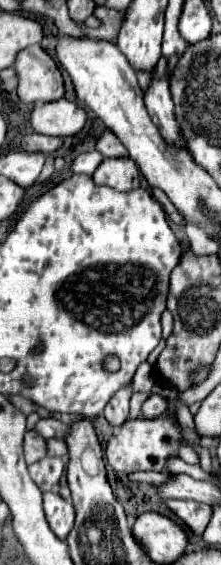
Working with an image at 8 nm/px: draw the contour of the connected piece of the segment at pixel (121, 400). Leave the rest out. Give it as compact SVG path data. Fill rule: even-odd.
M128 384L122 390L118 390L118 394L114 394L114 398L110 398L110 402L104 408L104 418L110 422L110 426L118 428L126 422L130 396L132 396L132 386Z

